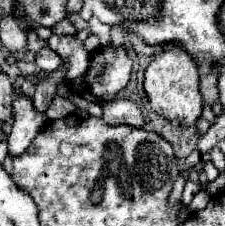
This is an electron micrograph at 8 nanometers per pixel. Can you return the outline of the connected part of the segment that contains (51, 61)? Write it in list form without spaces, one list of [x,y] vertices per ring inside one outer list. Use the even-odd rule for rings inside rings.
[[[46,46],[46,48],[42,48],[42,50],[36,54],[36,64],[42,68],[42,72],[52,72],[52,70],[56,70],[56,68],[62,64],[62,58],[60,58],[54,50],[50,50],[50,48]]]

